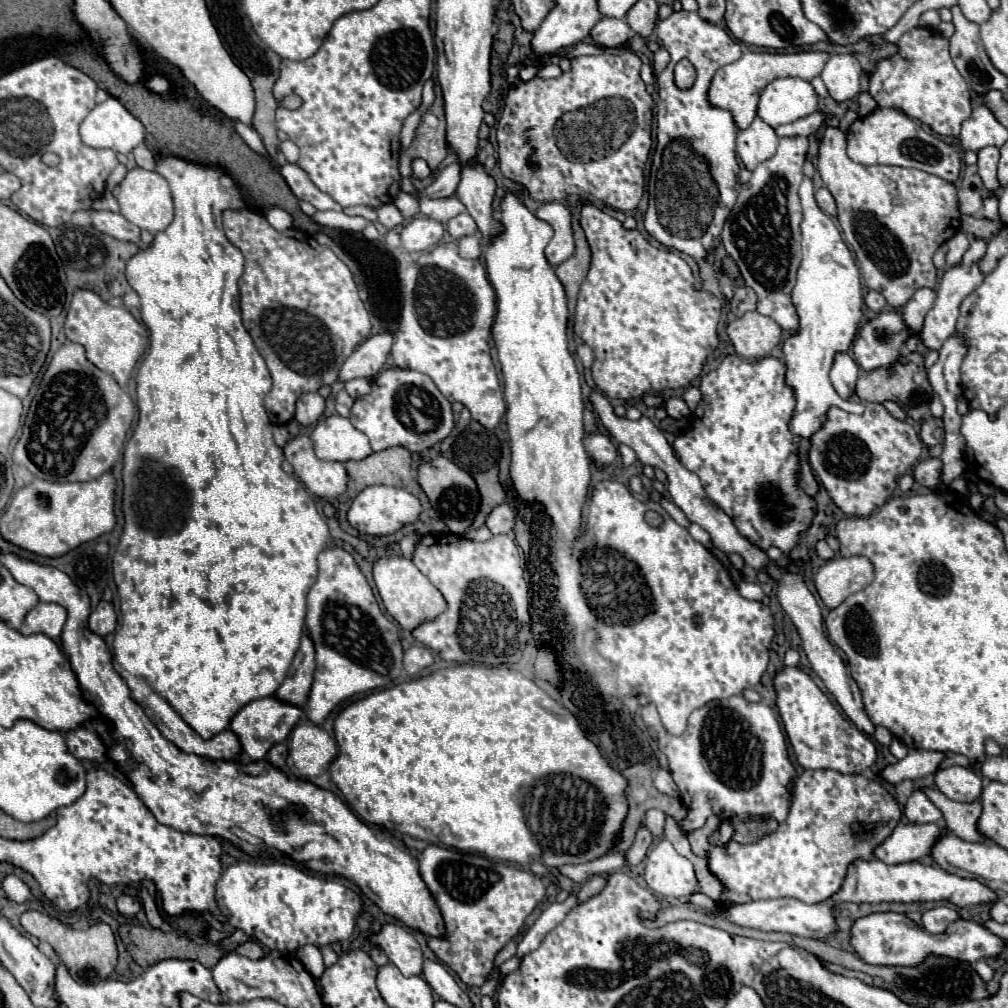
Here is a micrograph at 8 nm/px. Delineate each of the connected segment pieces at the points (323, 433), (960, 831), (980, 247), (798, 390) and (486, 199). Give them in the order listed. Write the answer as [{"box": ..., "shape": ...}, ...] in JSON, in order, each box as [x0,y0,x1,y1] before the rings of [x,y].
[{"box":[311,414,373,460],"shape":[[[333,414],[315,424],[311,432],[311,442],[315,446],[315,454],[321,460],[363,460],[373,450],[369,438],[353,428],[349,418]]]},{"box":[923,788,987,842],"shape":[[[923,788],[923,792],[929,796],[929,800],[943,812],[945,824],[949,824],[949,828],[953,828],[953,834],[967,840],[967,842],[985,842],[987,838],[977,832],[977,822],[979,816],[983,812],[981,802],[955,802],[951,798],[947,798],[943,792],[935,790],[935,788]]]},{"box":[919,238,987,350],"shape":[[[973,238],[969,250],[967,250],[965,256],[963,256],[963,262],[961,262],[959,266],[949,268],[949,270],[943,274],[943,278],[941,278],[941,282],[939,282],[939,286],[937,286],[935,306],[927,312],[927,316],[925,316],[925,320],[923,320],[923,328],[919,330],[919,336],[921,336],[923,344],[925,344],[929,350],[939,350],[939,348],[943,346],[943,342],[945,342],[949,336],[953,336],[953,332],[955,332],[955,322],[957,322],[957,316],[959,316],[959,304],[961,304],[961,300],[963,300],[965,296],[969,296],[969,292],[973,292],[973,288],[977,288],[977,284],[981,284],[981,280],[983,280],[983,274],[981,274],[979,266],[977,266],[977,262],[983,258],[985,248],[987,248],[987,244],[985,244],[983,240]]]},{"box":[783,178,863,440],"shape":[[[803,178],[799,188],[799,200],[803,206],[801,234],[803,234],[803,260],[797,272],[797,284],[793,290],[793,304],[799,314],[799,332],[789,336],[783,344],[785,364],[787,364],[787,384],[795,388],[797,406],[793,420],[789,424],[793,434],[809,440],[829,406],[839,406],[853,414],[863,414],[861,404],[851,404],[843,400],[829,382],[829,370],[835,352],[847,352],[857,334],[859,322],[863,318],[863,296],[861,296],[861,270],[857,268],[853,254],[843,242],[835,222],[827,216],[815,202],[813,180]]]},{"box":[457,166,495,240],"shape":[[[465,166],[457,196],[477,222],[483,238],[489,240],[489,228],[493,228],[493,224],[489,224],[489,216],[493,216],[491,202],[495,196],[495,180],[485,172],[483,166]]]}]

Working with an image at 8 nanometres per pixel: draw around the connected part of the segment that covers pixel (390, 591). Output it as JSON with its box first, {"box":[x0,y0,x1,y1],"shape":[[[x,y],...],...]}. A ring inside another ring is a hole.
{"box":[373,556,445,630],"shape":[[[387,556],[379,558],[373,564],[373,580],[379,590],[379,596],[383,600],[385,610],[401,624],[405,630],[413,630],[417,624],[425,620],[437,618],[441,612],[445,612],[445,600],[441,592],[429,582],[425,574],[419,572],[419,568],[405,556]]]}

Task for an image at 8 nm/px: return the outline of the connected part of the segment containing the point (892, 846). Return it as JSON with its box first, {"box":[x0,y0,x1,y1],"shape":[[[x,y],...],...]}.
{"box":[875,824,945,864],"shape":[[[899,824],[893,830],[893,834],[881,846],[875,848],[875,858],[885,864],[903,864],[903,862],[913,862],[923,856],[929,856],[935,842],[943,836],[943,830],[945,828],[937,824]]]}

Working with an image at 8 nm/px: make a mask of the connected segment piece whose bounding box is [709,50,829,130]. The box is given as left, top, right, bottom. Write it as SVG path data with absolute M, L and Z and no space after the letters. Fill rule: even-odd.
M803 50L793 54L779 54L779 52L745 52L737 62L727 64L725 68L717 70L711 88L709 88L709 102L713 106L725 108L733 112L733 118L737 122L739 130L745 130L753 118L757 116L757 104L763 88L781 76L797 76L807 82L811 82L815 76L821 74L829 54L827 52L815 52L815 50Z

